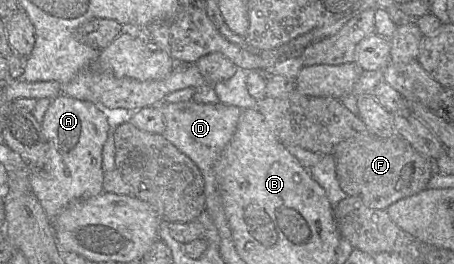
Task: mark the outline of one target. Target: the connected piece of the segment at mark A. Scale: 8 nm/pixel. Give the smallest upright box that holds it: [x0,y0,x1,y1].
[31,93,110,222]

